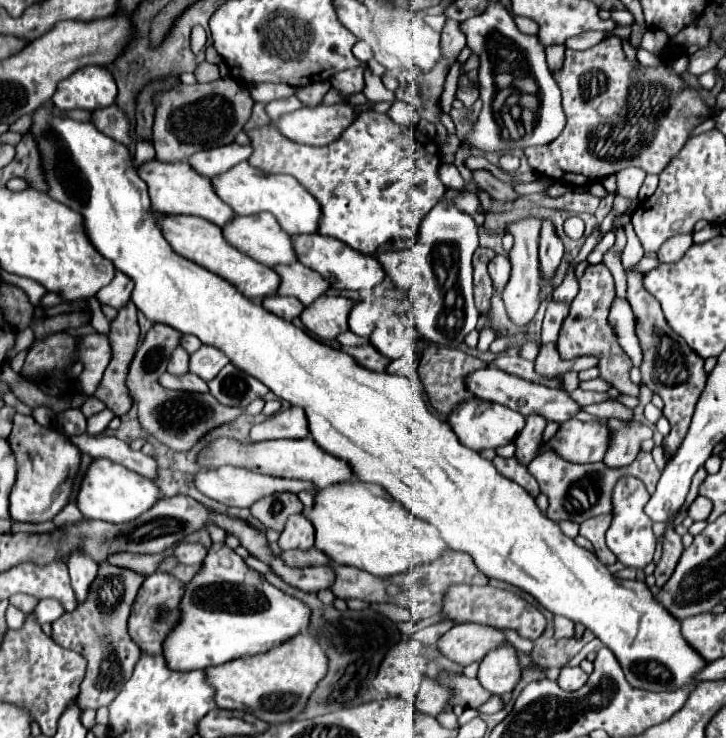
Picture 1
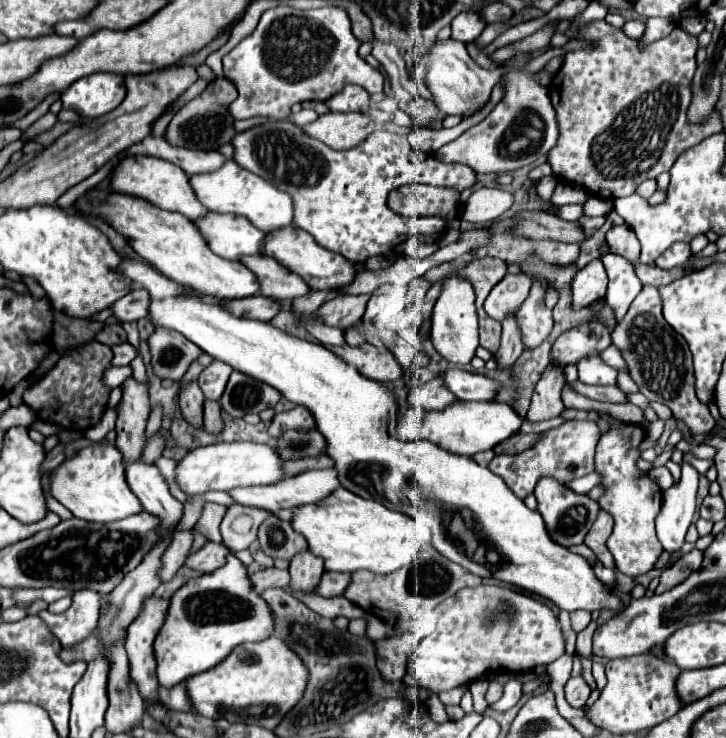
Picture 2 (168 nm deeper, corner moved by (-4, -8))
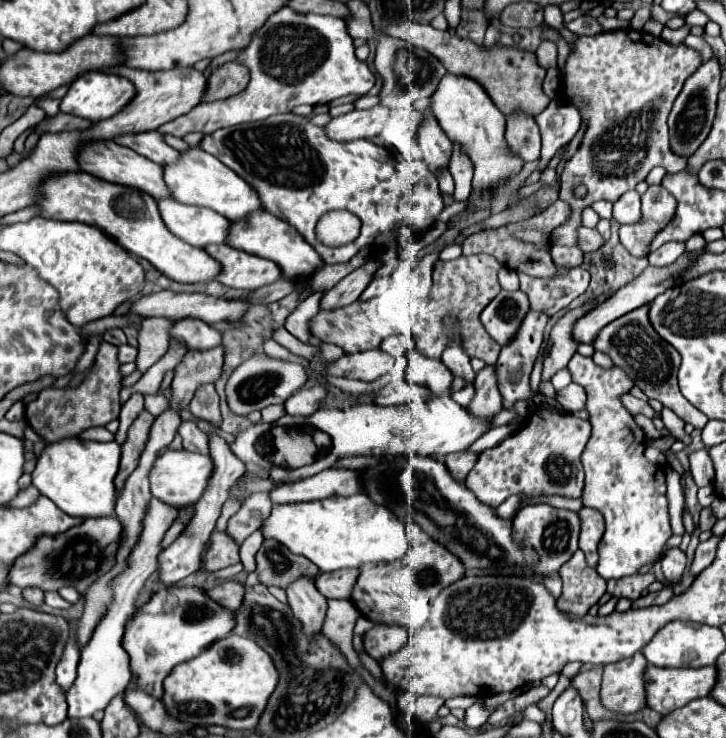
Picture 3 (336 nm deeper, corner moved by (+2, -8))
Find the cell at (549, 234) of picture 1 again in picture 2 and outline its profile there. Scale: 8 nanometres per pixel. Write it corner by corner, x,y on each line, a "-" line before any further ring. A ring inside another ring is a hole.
532,285
528,299
516,313
518,329
522,333
524,349
538,347
550,333
552,333
552,311
544,305
544,291
542,285

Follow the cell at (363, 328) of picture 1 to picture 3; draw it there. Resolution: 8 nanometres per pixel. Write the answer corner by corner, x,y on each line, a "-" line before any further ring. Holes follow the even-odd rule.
324,343
324,345
320,345
320,355
324,357
324,359
328,359
328,361
334,361
336,357
340,357
344,351
338,347
338,345
332,345
332,343

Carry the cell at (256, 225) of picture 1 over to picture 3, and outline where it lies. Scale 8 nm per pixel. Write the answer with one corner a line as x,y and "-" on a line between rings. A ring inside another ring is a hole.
174,199
158,201
158,209
166,227
194,247
206,249
208,245
228,243
228,229
232,223
212,209
182,205

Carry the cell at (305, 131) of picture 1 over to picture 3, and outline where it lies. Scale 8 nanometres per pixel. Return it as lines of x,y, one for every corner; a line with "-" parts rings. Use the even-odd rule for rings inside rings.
372,107
368,111
350,111
346,115
334,117
326,127
326,135
332,141
356,141
356,139
370,139
382,131
382,107

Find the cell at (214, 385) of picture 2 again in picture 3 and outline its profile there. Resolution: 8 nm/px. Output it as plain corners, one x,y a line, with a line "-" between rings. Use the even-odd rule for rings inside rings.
214,383
200,385
190,401
190,413
196,419
210,419
212,423
220,423
220,409
218,409
218,393

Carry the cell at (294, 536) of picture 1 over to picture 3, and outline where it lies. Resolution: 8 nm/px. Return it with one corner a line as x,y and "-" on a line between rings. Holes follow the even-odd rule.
302,575
294,579
292,585
284,589
284,593
288,597
290,609
294,611
294,617
300,619
300,623
304,625
304,631
310,635
318,633
326,615
326,599
320,597
320,593
316,593
314,579

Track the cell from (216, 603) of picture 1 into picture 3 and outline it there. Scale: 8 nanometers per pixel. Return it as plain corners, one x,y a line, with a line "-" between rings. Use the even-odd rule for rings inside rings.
166,587
156,591
150,601
136,611
136,617
128,621
124,633
124,649
130,655
132,673
140,679
140,687
148,689
154,697
164,695
164,679
170,671
198,657
214,641
220,641
236,627
236,615
232,609
216,603
200,587

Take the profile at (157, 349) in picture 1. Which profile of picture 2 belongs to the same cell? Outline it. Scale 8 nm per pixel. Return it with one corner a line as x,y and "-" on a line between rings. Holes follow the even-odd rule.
156,327
148,339
152,353
152,367
160,379
178,381
190,363
202,355
202,349
172,329

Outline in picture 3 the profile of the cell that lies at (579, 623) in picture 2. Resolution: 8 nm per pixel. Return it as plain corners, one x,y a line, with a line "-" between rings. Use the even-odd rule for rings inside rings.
580,549
560,567
558,573
564,585
558,609
564,613
582,617
606,593
606,581
596,573
596,569
588,567

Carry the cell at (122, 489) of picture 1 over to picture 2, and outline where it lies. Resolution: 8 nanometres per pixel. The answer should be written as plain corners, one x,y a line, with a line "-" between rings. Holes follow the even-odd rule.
110,443
88,445
80,449
72,459
62,461
50,473
50,493
68,511
72,511
74,517
84,521
110,523
142,511
142,505
126,483
124,465
120,463
120,451

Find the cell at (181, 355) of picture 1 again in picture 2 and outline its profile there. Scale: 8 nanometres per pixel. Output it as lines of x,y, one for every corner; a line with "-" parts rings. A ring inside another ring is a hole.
196,381
188,383
180,393
182,417
196,429
202,427
202,401
204,401
204,395
202,395

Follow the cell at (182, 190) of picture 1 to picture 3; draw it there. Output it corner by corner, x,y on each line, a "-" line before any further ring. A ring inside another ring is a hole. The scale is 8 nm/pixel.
94,141
94,143
84,145
80,155
82,157
78,157
78,161
80,161
80,169
84,173
90,173
90,175
94,175
94,177
98,177
102,181
108,181
108,183
126,185
126,187
144,191
144,193
152,195
156,201
172,197
168,185
164,183
164,167
152,163
150,159
138,155
136,151
132,151
128,147
120,147
114,141
104,141
104,143
102,141

